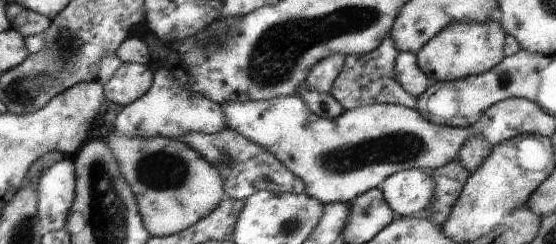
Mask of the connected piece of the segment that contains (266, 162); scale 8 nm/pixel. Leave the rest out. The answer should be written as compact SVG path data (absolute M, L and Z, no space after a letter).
M225 128L218 134L187 132L179 138L188 146L206 158L211 165L218 168L225 179L225 196L236 200L244 200L257 191L267 190L275 193L300 194L306 191L305 181L284 166L268 149L243 137L238 130Z

